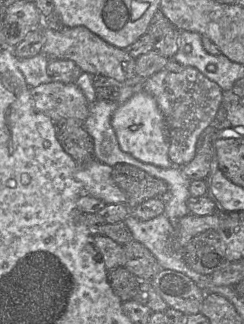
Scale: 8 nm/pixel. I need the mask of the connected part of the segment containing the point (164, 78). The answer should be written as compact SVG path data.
M185 67L178 73L162 69L143 81L143 90L154 97L164 116L169 138L169 159L173 166L183 167L194 159L198 139L216 118L224 101L224 92L218 84L193 67Z

